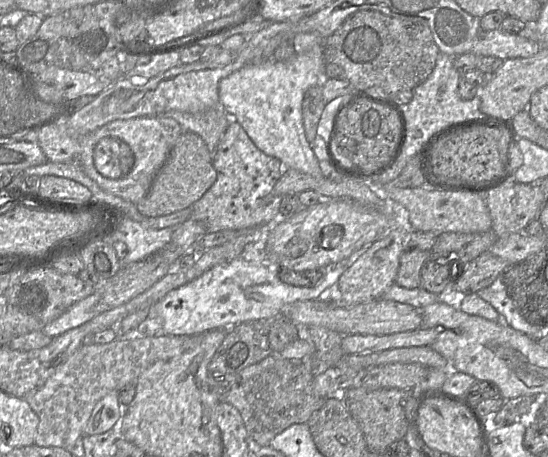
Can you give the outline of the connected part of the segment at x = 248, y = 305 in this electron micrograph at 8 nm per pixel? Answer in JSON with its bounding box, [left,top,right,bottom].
[137,247,367,336]

